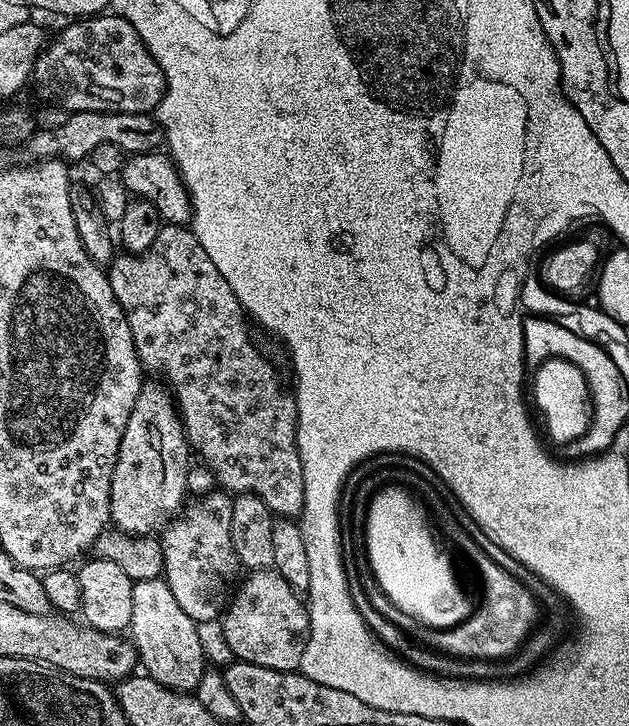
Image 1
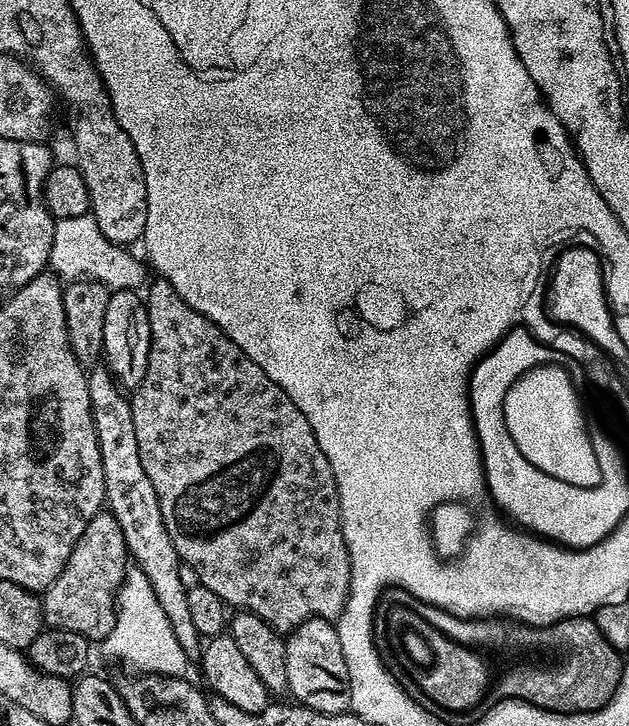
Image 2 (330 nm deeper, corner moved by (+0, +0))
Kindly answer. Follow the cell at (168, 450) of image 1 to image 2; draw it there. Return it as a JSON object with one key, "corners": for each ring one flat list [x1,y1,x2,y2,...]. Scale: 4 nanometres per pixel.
{"corners":[[107,510,100,511,92,521,82,530,82,538,70,550,70,558,66,558,66,566,62,566,62,574,49,588,42,593,44,605,44,623,48,628,74,630,74,634,82,634,90,642,103,642,110,630,114,630,116,621,116,593,124,584,124,573,130,567,130,553,128,544,115,517]]}

